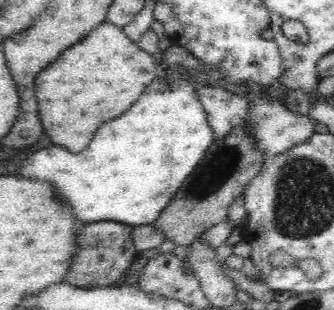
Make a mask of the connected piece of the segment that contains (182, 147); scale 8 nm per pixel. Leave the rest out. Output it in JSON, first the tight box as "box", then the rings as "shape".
{"box":[17,67,214,226],"shape":[[[174,67],[169,75],[157,77],[147,85],[139,101],[129,111],[109,123],[103,123],[85,151],[73,155],[59,147],[41,149],[22,162],[17,175],[53,183],[55,193],[65,197],[59,198],[71,203],[67,203],[67,206],[71,206],[71,214],[79,223],[112,221],[128,226],[151,225],[163,207],[167,207],[167,203],[175,197],[175,191],[179,191],[187,175],[200,163],[207,147],[214,142],[213,131],[207,124],[203,104],[195,94],[195,89],[193,80],[179,67]]]}

